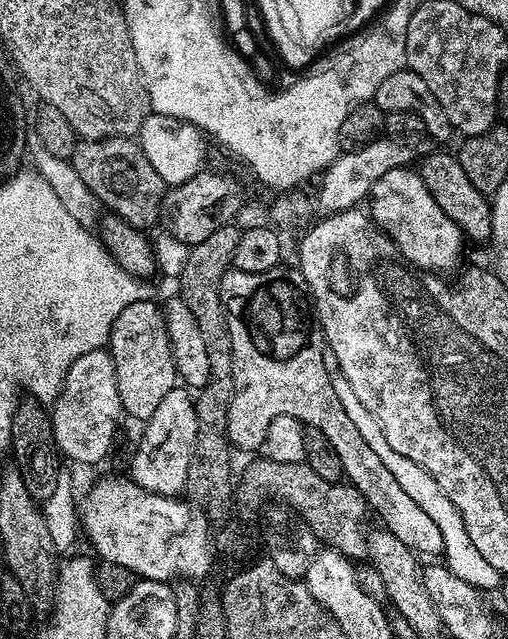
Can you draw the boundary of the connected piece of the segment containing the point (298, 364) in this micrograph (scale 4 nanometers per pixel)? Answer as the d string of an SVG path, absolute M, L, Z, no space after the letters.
M280 264L269 272L257 272L259 278L251 278L251 298L255 298L255 322L251 322L251 350L243 350L243 346L239 346L239 350L232 350L233 394L229 401L227 426L230 445L236 451L262 451L265 432L269 432L269 424L273 424L277 416L293 416L298 422L302 422L304 427L324 434L329 444L333 444L337 457L343 465L344 479L355 486L373 514L375 510L376 516L383 521L380 523L386 530L393 532L393 536L397 536L401 544L405 544L419 556L442 555L443 541L437 524L433 524L433 520L413 500L409 500L409 496L405 496L401 484L397 484L397 480L394 479L393 472L389 472L389 468L381 464L377 452L373 452L369 444L365 444L365 436L357 432L353 420L349 420L345 408L341 408L341 400L337 400L337 392L333 392L332 371L327 370L329 358L325 353L323 328L319 325L314 306L307 310L308 302L313 299L311 295L303 298L303 290L310 293L311 289L298 268L286 270L285 266Z

